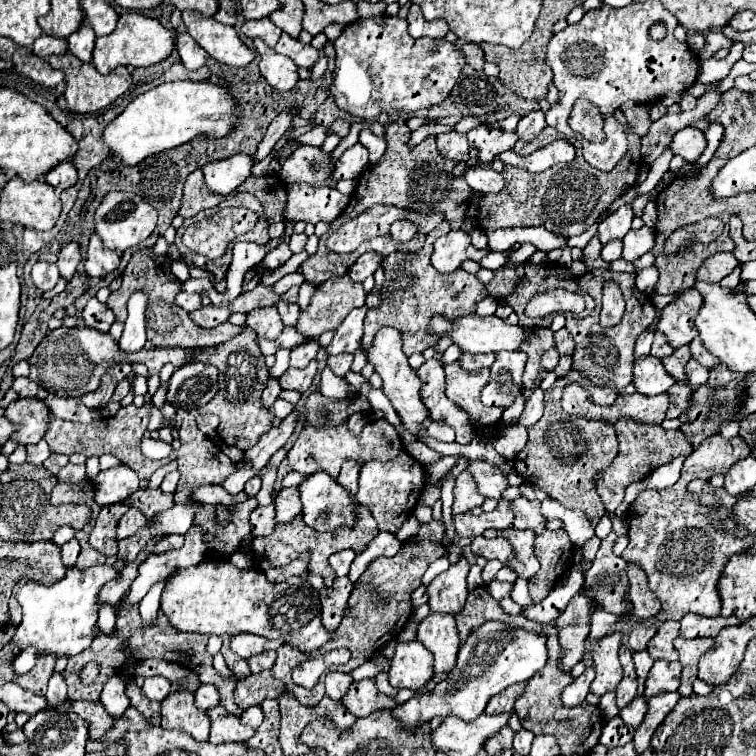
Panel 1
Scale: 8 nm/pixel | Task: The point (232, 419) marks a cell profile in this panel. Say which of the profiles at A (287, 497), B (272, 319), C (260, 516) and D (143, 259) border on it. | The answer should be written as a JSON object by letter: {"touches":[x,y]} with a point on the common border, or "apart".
{"A":"apart","B":{"touches":[251,329]},"C":"apart","D":{"touches":[220,343]}}

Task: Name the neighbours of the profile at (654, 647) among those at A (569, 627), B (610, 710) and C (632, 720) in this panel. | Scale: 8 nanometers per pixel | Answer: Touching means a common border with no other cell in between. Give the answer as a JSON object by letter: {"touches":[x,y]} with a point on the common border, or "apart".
{"A":"apart","B":"apart","C":"apart"}

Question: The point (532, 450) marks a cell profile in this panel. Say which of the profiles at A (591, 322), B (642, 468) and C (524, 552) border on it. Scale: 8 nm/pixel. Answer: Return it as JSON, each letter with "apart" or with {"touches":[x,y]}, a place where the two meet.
{"A":{"touches":[593,382]},"B":{"touches":[606,469]},"C":"apart"}

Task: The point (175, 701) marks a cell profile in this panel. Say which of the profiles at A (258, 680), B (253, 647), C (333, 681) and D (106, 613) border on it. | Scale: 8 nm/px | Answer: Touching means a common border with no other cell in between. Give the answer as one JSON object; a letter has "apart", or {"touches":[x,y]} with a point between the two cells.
{"A":"apart","B":"apart","C":"apart","D":"apart"}

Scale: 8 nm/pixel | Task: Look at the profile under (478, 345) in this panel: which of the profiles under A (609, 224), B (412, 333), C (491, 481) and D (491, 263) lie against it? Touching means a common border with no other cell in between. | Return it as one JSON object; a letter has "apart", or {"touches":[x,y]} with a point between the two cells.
{"A":"apart","B":{"touches":[445,319]},"C":"apart","D":"apart"}

